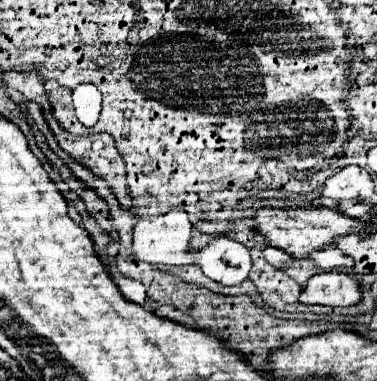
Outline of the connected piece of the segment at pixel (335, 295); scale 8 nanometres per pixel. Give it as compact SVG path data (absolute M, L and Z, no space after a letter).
M321 272L307 280L307 286L299 294L303 304L323 306L353 306L361 298L359 280L345 272Z

